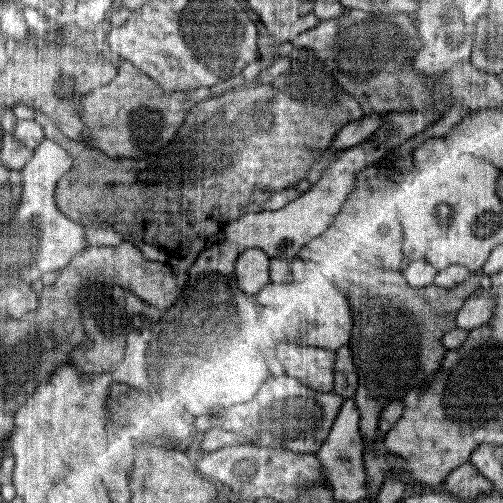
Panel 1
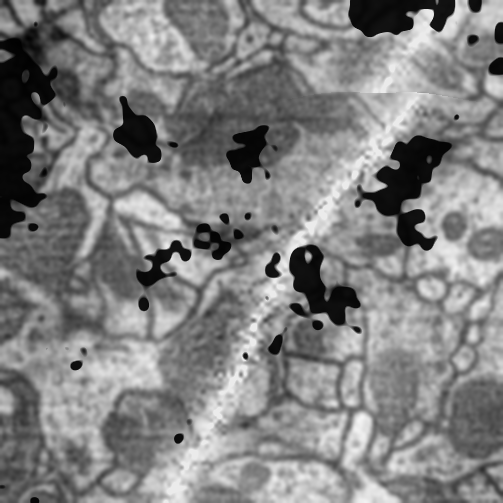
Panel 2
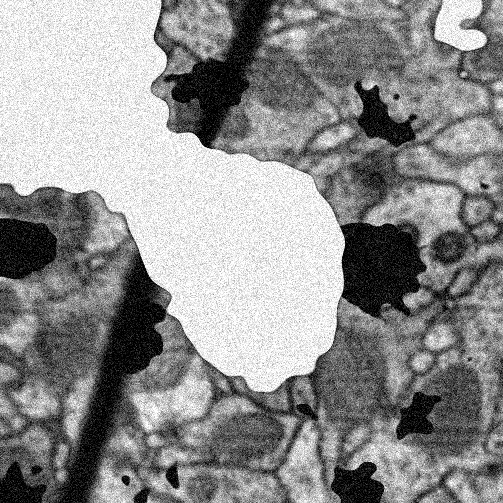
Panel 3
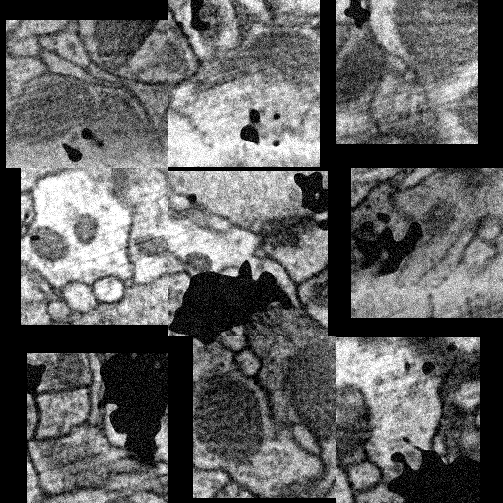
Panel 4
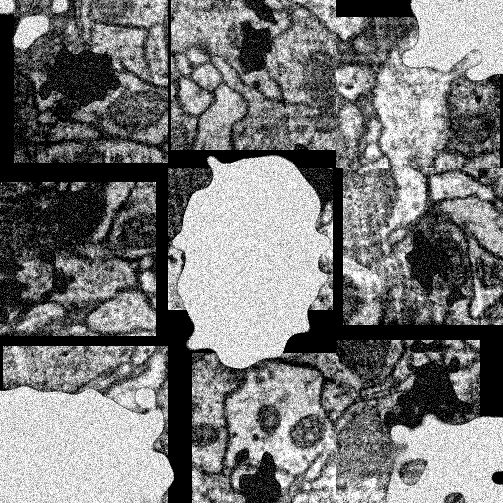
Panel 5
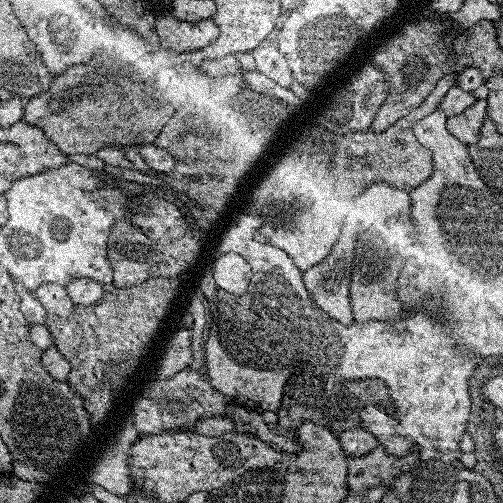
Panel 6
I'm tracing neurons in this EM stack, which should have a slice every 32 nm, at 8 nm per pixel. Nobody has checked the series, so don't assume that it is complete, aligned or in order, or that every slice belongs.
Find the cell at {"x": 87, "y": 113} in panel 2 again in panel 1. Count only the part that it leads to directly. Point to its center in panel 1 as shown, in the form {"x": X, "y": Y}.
{"x": 48, "y": 74}

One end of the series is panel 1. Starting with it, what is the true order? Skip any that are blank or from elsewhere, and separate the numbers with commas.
1, 3, 5, 4, 6, 2

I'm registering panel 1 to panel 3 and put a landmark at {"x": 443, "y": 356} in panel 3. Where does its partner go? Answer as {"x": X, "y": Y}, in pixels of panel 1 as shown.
{"x": 475, "y": 333}

